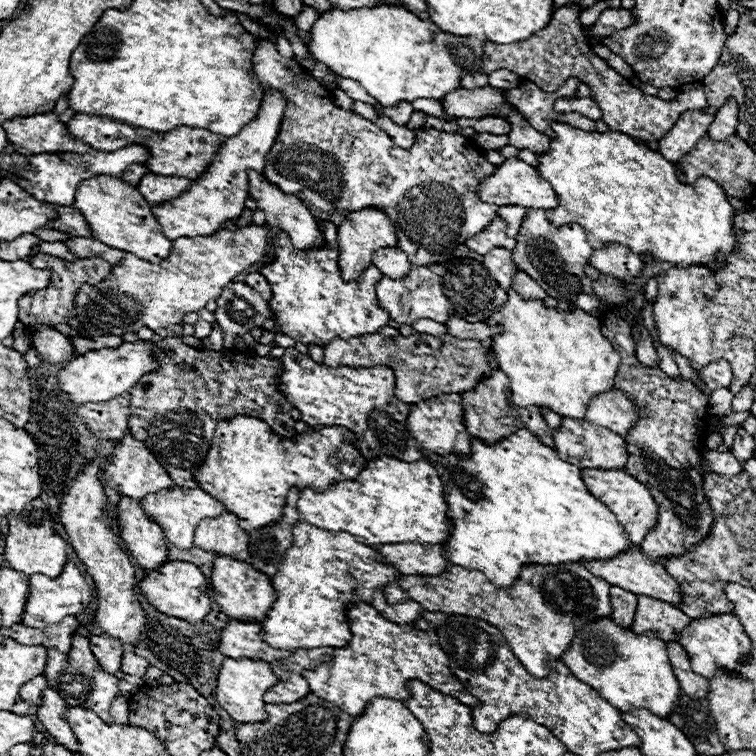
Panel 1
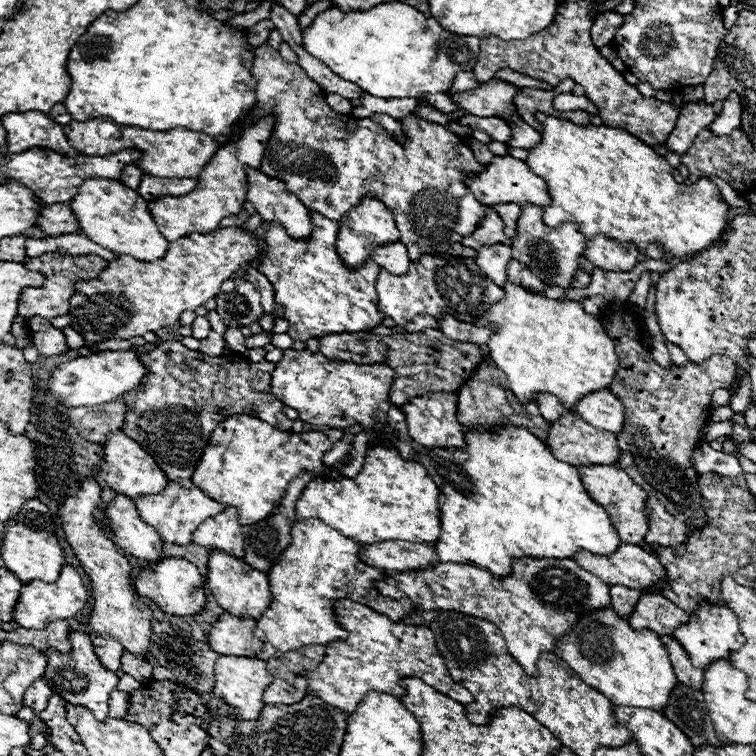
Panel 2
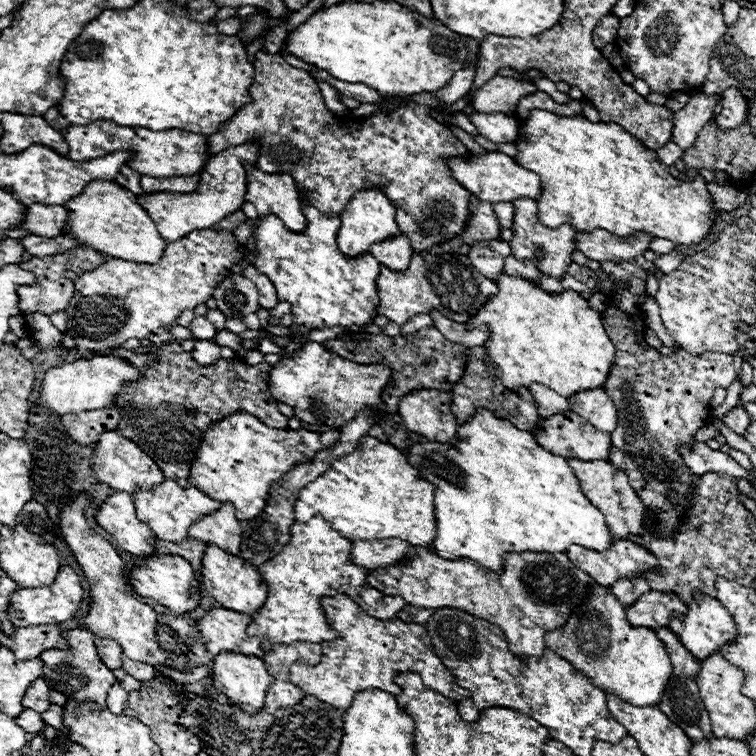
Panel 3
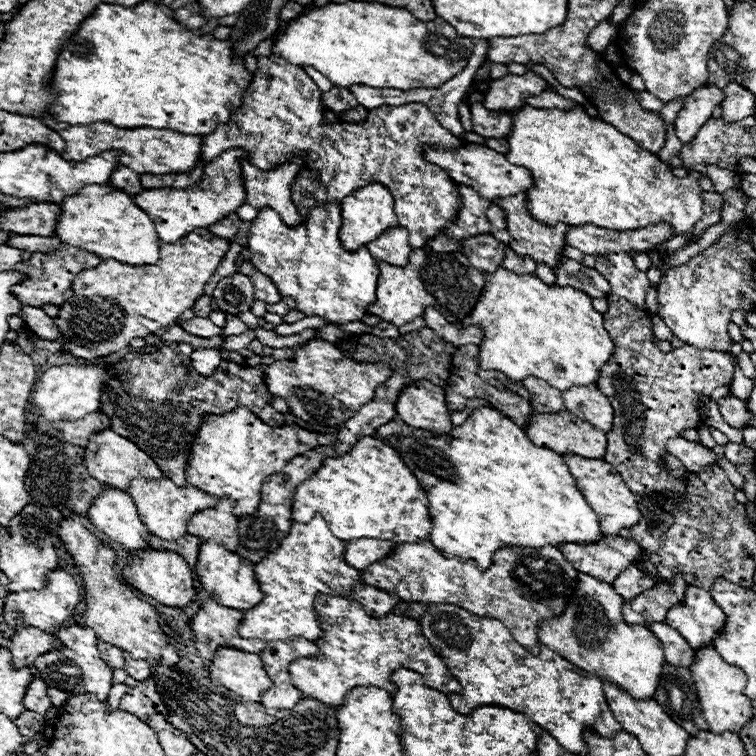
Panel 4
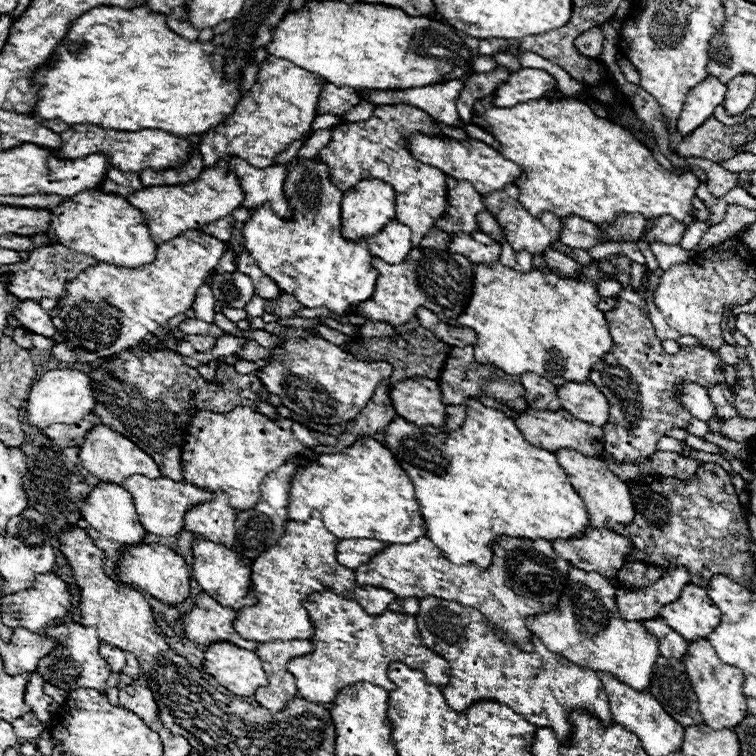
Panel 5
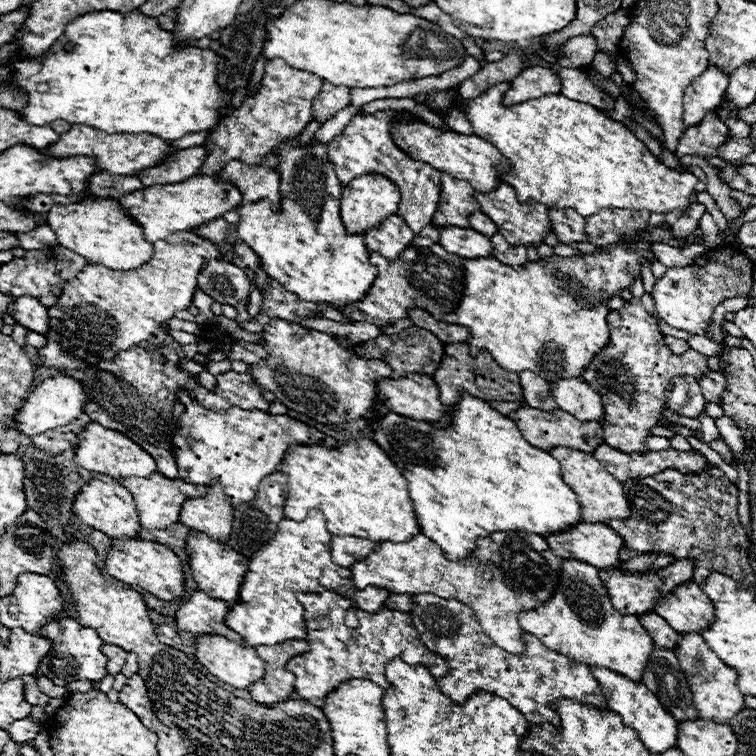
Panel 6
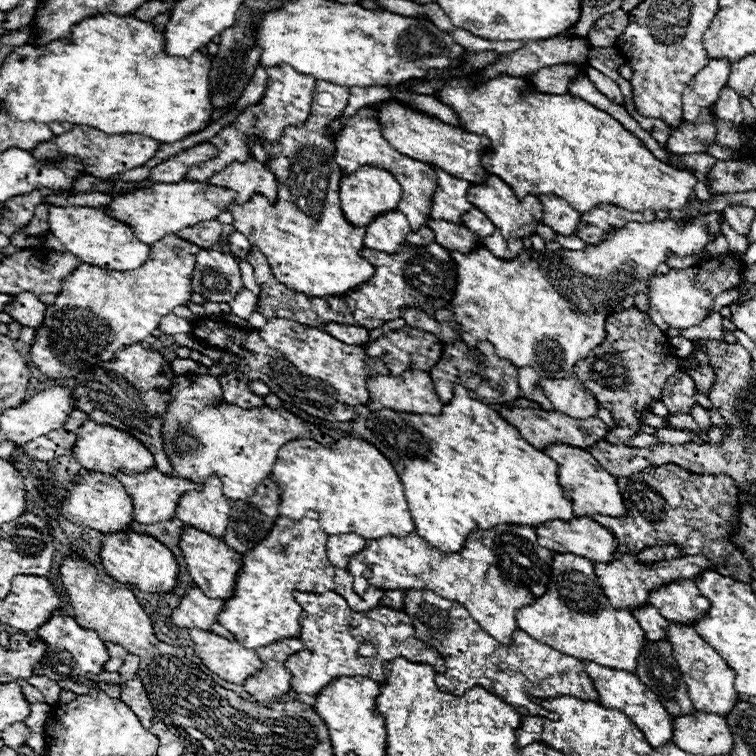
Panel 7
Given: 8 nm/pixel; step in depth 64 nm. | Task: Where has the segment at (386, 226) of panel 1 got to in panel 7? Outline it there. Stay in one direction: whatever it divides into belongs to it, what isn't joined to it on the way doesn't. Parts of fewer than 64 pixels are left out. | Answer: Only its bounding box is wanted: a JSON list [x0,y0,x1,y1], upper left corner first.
[340,166,402,228]

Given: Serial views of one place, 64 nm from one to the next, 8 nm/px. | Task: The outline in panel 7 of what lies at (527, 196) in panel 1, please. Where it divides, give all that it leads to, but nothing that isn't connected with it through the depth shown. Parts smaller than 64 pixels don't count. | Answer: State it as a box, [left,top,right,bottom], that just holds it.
[378,102,490,184]

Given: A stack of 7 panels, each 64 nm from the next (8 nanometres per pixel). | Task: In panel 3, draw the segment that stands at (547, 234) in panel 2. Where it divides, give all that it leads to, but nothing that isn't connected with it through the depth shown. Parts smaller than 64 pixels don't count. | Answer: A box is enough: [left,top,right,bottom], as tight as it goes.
[510,200,578,280]

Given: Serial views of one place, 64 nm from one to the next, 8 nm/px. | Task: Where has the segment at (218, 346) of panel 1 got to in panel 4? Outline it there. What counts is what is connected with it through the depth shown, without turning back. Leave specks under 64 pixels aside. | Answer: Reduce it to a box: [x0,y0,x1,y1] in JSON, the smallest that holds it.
[190,348,220,374]

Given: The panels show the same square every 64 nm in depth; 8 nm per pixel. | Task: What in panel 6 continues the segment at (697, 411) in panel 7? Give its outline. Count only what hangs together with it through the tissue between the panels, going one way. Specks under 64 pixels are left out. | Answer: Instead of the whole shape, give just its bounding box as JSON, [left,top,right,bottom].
[698,412,720,444]

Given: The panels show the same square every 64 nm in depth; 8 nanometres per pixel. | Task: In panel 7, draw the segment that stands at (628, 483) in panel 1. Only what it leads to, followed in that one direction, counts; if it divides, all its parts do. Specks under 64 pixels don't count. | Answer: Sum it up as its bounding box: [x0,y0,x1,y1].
[544,444,626,518]

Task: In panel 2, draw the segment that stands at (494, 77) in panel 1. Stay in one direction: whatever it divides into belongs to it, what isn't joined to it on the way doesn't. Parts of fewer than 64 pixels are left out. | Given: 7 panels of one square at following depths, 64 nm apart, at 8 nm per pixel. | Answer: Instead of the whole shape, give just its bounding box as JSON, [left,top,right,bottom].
[494,68,553,90]

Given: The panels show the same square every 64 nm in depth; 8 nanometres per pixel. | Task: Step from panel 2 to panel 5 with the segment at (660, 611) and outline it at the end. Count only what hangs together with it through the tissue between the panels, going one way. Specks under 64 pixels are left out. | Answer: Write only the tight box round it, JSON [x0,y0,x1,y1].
[612,568,688,620]

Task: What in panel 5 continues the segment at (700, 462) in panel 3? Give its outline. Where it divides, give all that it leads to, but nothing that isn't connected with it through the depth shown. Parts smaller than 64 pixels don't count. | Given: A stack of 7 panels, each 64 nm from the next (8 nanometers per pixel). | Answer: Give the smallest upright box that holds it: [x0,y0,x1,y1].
[658,436,694,458]

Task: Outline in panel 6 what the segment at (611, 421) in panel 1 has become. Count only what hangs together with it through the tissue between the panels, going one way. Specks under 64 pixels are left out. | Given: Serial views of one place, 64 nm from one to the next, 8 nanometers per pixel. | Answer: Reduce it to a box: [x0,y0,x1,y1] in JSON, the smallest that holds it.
[550,380,604,422]

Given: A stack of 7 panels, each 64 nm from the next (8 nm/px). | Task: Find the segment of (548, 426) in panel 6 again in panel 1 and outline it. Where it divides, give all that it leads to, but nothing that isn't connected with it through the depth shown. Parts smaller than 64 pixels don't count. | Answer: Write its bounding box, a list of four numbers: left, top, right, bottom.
[554,418,628,470]

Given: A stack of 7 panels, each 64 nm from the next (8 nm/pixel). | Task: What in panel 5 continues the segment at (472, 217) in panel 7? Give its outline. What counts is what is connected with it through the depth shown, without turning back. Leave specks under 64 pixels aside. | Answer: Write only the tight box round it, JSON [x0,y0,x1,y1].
[476,210,504,240]

